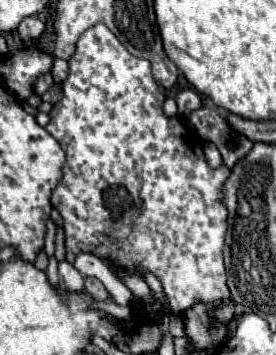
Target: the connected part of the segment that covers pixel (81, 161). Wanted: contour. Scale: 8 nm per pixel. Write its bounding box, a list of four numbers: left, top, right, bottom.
[46,24,230,315]

